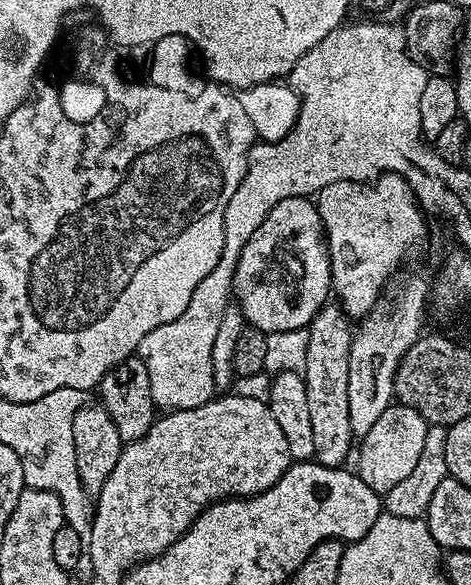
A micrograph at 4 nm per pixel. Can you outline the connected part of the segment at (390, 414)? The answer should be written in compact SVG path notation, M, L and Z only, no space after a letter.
M392 407L387 409L369 427L369 431L357 445L357 455L359 451L359 466L357 472L359 477L373 487L373 491L380 495L386 493L401 479L409 476L413 467L417 464L417 459L421 459L421 451L425 451L425 435L429 426L416 409L410 407Z

